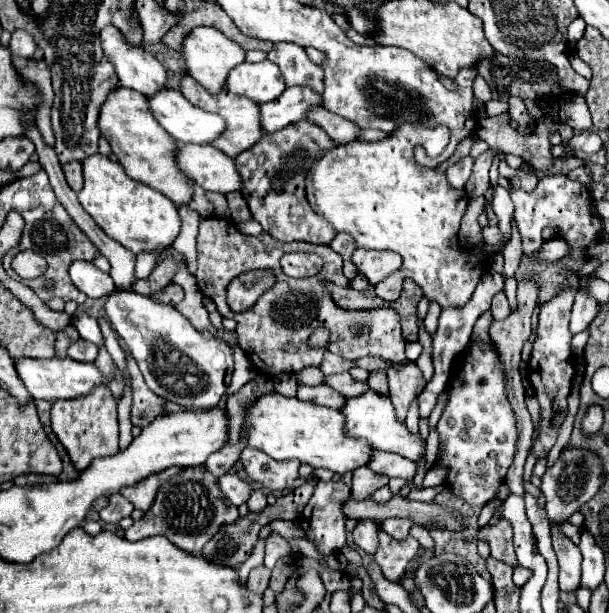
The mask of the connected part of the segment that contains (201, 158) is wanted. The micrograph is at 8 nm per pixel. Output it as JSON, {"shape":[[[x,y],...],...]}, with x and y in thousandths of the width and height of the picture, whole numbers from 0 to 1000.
{"shape":[[[300,235],[287,245],[287,254],[297,281],[333,310],[363,316],[396,310],[383,258],[369,254],[363,245],[330,235]]]}

